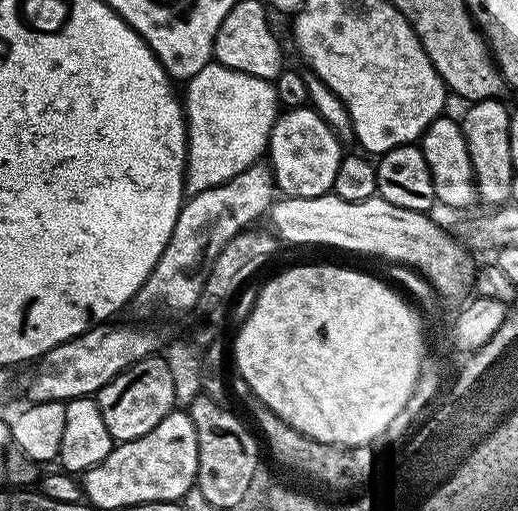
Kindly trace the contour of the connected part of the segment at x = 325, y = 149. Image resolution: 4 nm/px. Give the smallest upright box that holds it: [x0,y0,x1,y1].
[267,108,343,198]

